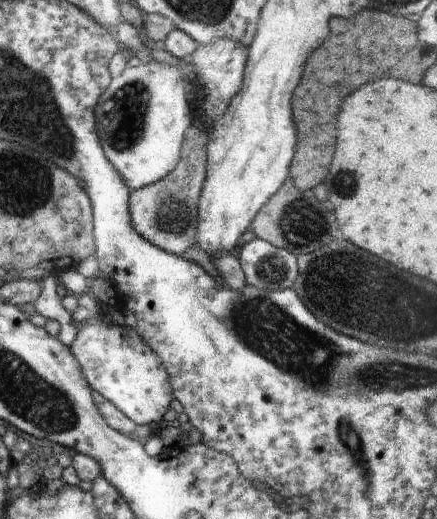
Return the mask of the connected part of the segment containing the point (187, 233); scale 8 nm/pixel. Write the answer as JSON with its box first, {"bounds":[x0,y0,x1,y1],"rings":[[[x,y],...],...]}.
{"bounds":[129,128,207,257],"rings":[[[189,128],[185,135],[179,166],[161,180],[132,191],[129,201],[133,228],[151,244],[180,257],[187,248],[198,244],[198,202],[207,168],[207,134]]]}

